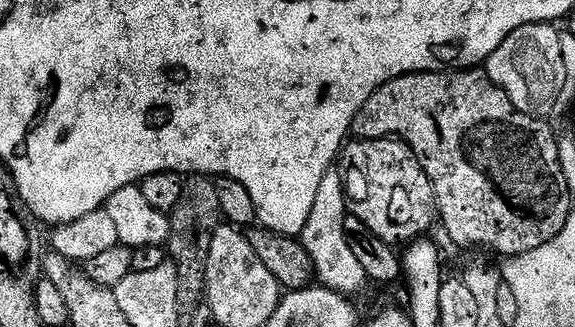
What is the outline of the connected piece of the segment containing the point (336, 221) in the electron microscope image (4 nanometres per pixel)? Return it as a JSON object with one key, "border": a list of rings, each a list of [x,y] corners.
{"border":[[[333,167],[325,179],[321,179],[321,187],[317,187],[317,199],[313,203],[313,211],[309,211],[309,220],[305,223],[301,240],[305,251],[309,251],[309,259],[313,259],[318,284],[344,295],[356,295],[363,288],[368,288],[369,282],[365,267],[361,267],[357,255],[353,255],[353,247],[349,247],[349,239],[345,239],[345,219],[348,215],[343,180],[338,168]]]}

